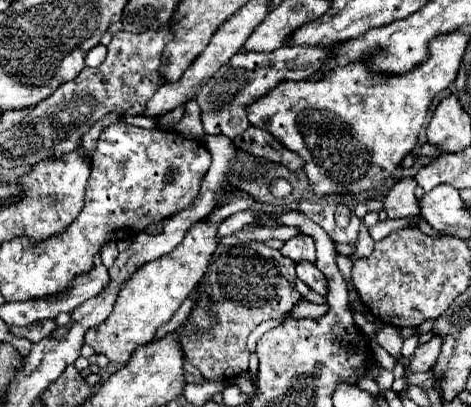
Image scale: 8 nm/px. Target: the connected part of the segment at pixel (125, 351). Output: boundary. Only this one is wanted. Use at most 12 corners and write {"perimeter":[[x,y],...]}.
{"perimeter":[[196,221],[122,287],[84,343],[114,363],[150,343],[196,289],[218,225]]}

